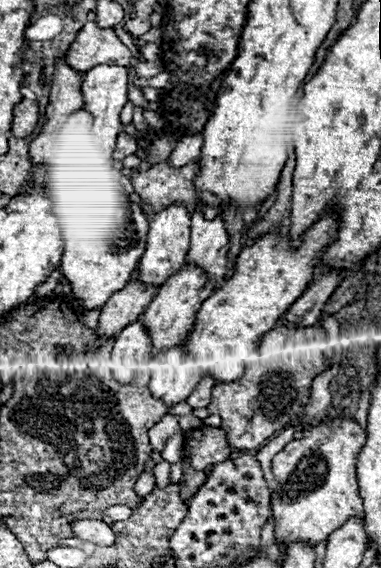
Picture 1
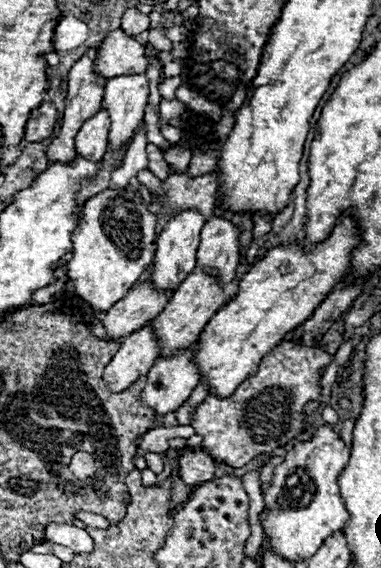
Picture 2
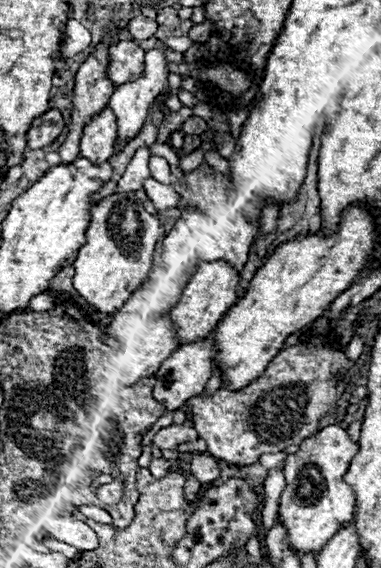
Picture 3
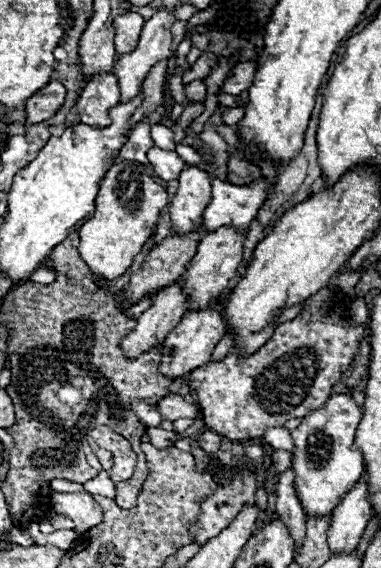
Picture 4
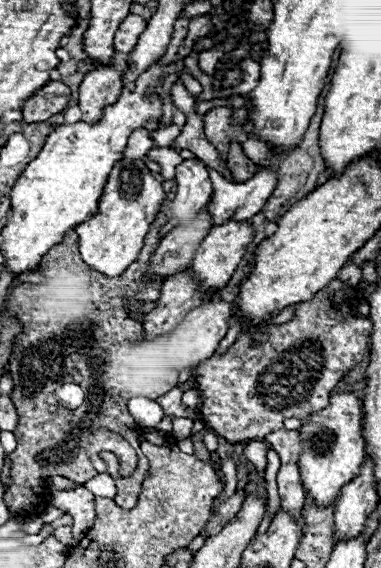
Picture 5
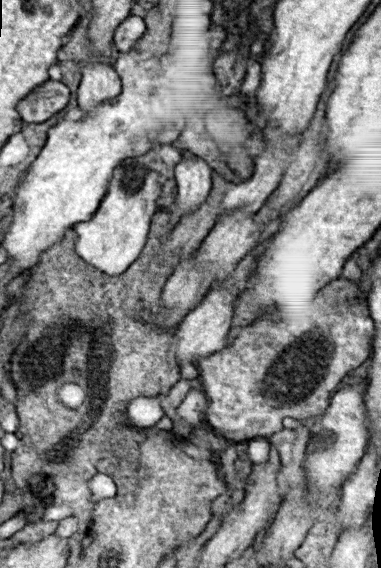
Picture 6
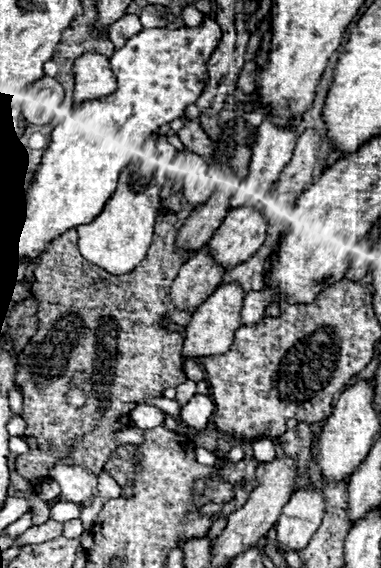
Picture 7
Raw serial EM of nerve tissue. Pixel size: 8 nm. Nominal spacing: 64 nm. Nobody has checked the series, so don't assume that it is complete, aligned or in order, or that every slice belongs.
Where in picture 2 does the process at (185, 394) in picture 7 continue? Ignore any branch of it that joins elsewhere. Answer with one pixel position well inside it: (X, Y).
(158, 440)

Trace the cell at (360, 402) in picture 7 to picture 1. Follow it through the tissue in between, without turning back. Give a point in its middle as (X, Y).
(318, 489)

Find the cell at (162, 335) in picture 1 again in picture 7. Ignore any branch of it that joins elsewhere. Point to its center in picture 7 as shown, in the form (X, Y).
(242, 234)

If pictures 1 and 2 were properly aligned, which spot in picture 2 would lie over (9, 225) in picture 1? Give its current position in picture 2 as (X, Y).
(18, 228)

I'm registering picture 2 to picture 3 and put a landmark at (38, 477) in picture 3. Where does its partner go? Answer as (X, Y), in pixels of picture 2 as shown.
(35, 470)

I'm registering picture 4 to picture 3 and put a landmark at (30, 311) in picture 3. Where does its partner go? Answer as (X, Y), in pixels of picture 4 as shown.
(36, 283)

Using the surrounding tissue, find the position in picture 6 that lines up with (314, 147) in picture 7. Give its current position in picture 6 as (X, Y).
(319, 149)

